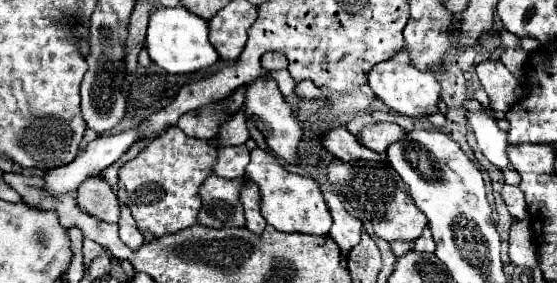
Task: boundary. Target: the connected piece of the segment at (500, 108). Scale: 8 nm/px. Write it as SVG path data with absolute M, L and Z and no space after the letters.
M486 60L476 66L480 84L488 92L490 106L496 112L506 112L516 102L516 88L520 86L514 74L500 60Z

